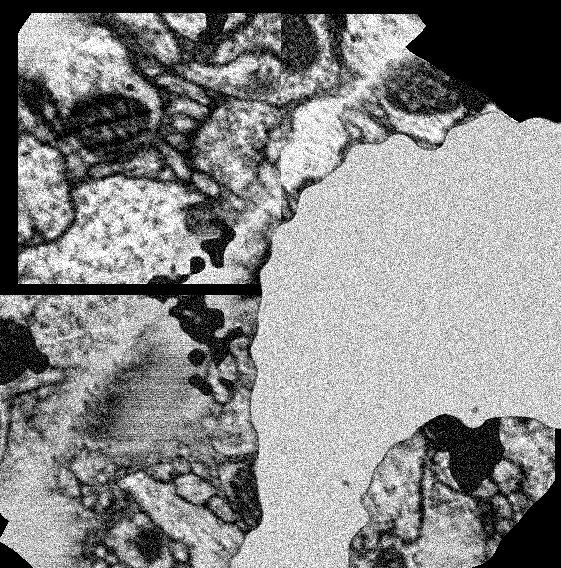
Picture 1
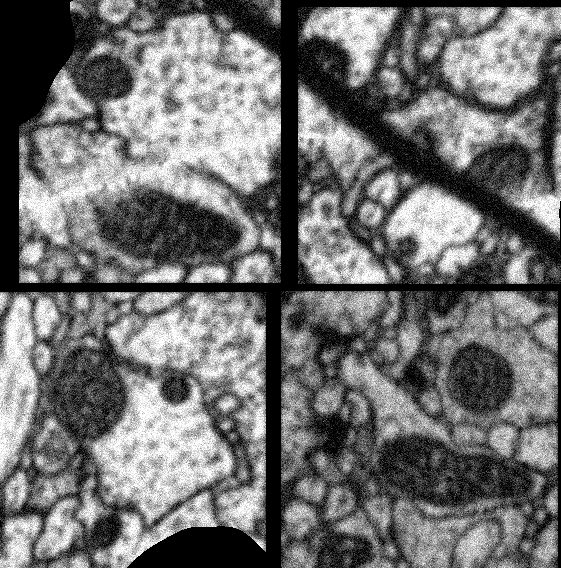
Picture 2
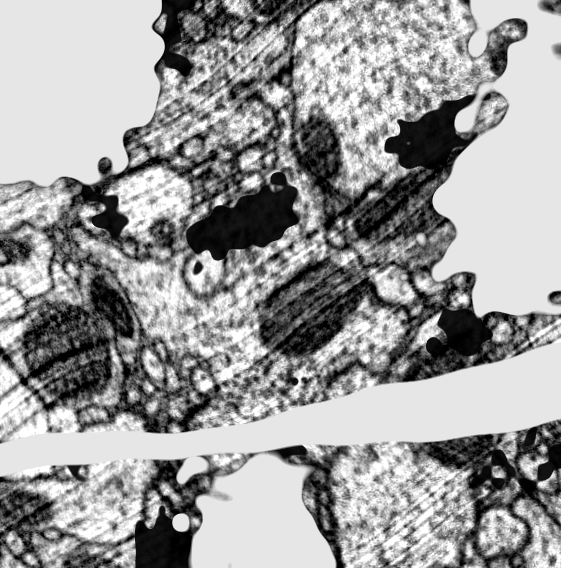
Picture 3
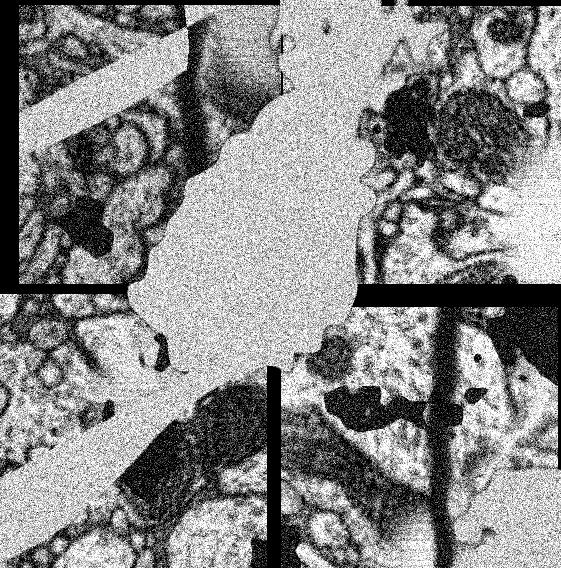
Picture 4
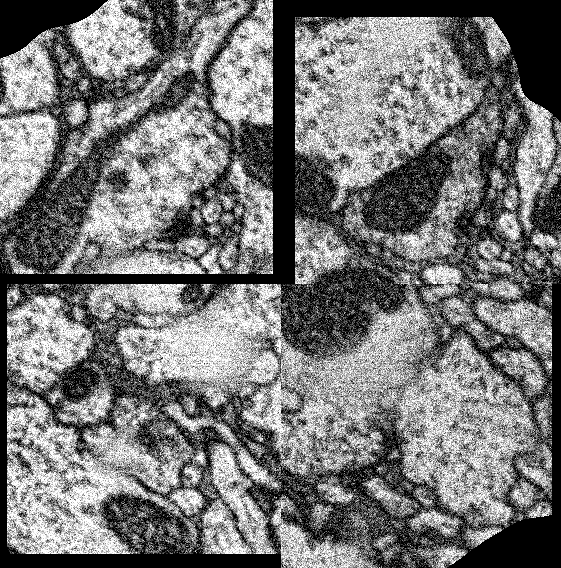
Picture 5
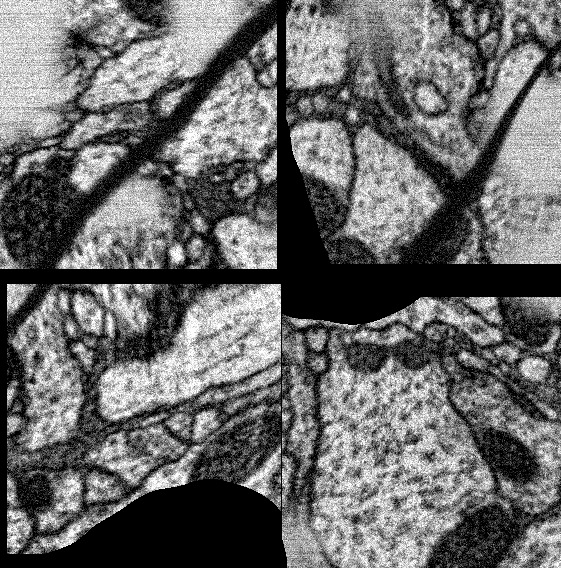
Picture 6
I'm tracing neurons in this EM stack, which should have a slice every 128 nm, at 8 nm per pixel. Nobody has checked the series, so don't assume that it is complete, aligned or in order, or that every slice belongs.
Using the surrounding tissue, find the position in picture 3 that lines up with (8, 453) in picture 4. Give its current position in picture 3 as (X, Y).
(213, 146)

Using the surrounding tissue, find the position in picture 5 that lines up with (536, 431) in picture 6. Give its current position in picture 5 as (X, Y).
(437, 227)

